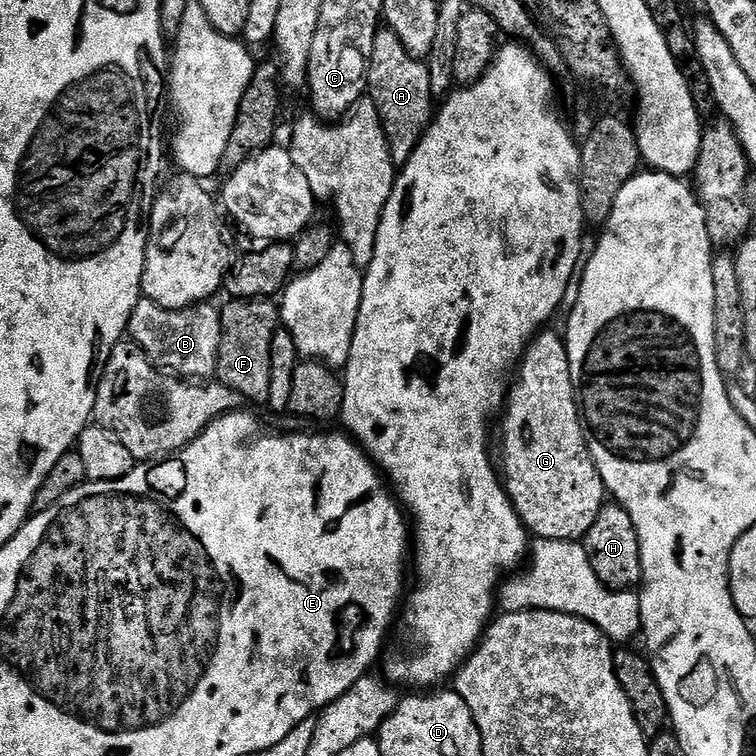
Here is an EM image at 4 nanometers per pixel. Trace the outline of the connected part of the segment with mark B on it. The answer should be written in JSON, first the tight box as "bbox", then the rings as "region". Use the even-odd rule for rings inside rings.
{"bbox":[127,298,222,382],"region":[[[142,298],[134,306],[134,314],[130,314],[127,335],[157,368],[169,374],[193,382],[215,377],[218,350],[222,342],[222,322],[220,308],[214,305],[215,303],[205,302],[170,310],[158,306],[153,300]]]}

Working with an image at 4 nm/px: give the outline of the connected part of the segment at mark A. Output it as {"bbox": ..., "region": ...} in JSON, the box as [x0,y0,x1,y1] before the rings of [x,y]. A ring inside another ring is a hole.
{"bbox":[366,30,434,166],"region":[[[387,30],[377,31],[368,56],[366,96],[374,102],[380,115],[393,164],[403,166],[410,154],[414,154],[418,142],[424,137],[424,131],[434,119],[434,97],[430,90],[427,63],[415,60],[406,46],[398,42],[398,34]]]}

